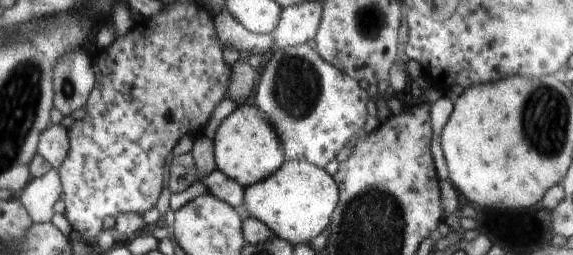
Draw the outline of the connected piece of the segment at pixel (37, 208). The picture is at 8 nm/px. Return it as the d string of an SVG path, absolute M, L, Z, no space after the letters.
M50 170L46 176L34 180L18 196L30 212L34 224L48 224L54 220L54 204L64 194L64 182L60 170Z

